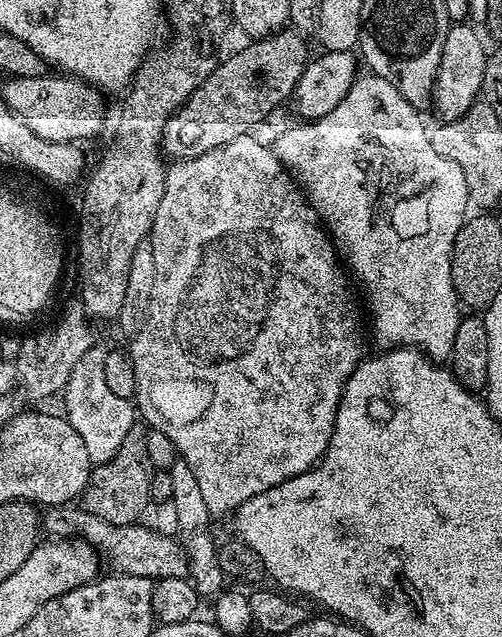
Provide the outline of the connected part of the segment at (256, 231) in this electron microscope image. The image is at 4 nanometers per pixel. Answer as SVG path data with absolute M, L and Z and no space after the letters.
M244 135L217 147L213 151L205 151L196 157L176 160L167 171L165 191L161 195L161 203L157 207L157 215L151 224L149 237L163 237L167 241L167 249L163 249L163 261L159 261L159 277L163 277L163 289L167 289L167 297L156 297L154 304L164 309L181 329L195 335L195 351L201 349L201 363L197 371L203 371L203 377L209 387L216 388L211 411L205 415L209 419L203 421L203 431L187 431L189 439L183 447L181 431L175 427L158 427L165 435L173 439L181 457L189 463L193 475L197 475L197 483L201 483L201 496L205 498L207 513L234 514L241 503L253 499L253 495L261 495L261 491L278 489L281 483L307 472L326 453L331 436L335 430L335 420L339 404L348 379L353 371L364 360L363 325L359 322L359 305L347 286L348 274L344 266L337 260L337 250L315 208L307 201L307 194L299 188L294 177L284 169L279 157L270 144L262 145L252 135Z

